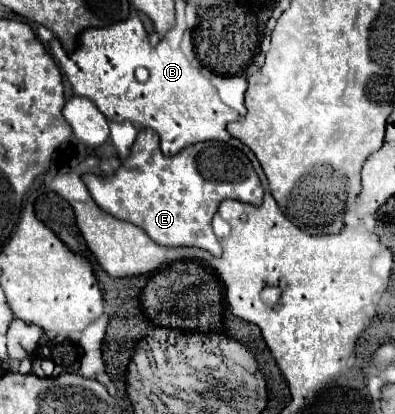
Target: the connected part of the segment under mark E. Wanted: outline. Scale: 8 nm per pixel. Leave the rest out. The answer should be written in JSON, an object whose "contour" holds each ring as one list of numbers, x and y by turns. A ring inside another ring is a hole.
{"contour":[[150,128,138,132,130,154,112,174,82,174,82,182,102,210,140,226,156,244,200,246,214,256,220,256,220,244,210,222,218,204,226,198,262,202,262,184,242,150,222,142,198,142,174,156,164,156,158,136]]}

